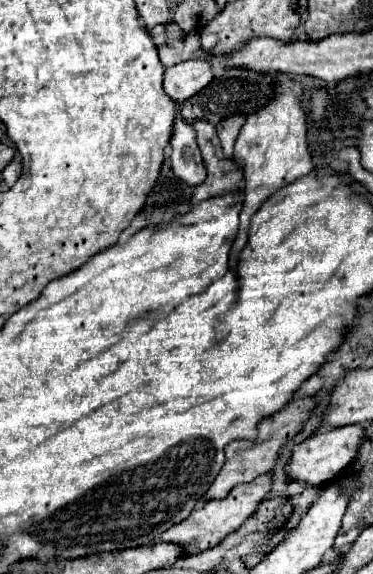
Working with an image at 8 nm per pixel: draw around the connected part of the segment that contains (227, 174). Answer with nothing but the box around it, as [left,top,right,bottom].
[192,120,244,204]

